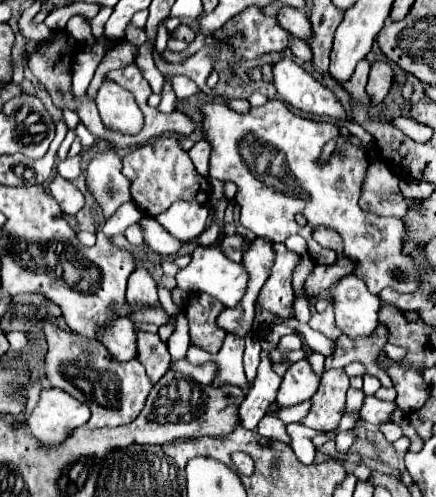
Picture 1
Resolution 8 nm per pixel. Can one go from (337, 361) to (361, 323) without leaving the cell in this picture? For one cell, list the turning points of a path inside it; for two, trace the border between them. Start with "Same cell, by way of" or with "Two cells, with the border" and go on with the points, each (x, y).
Two cells, with the border (343, 334), (347, 335), (348, 337), (351, 337), (352, 339), (368, 338), (370, 335), (373, 335), (373, 332), (376, 330), (376, 327), (379, 326)

